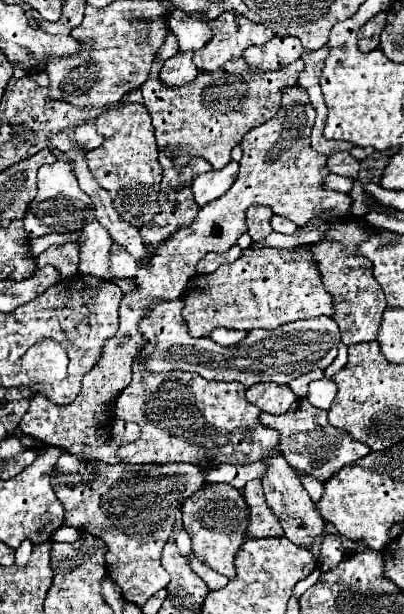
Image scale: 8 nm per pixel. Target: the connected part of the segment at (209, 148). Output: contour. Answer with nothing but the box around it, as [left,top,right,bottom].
[140,34,304,168]

